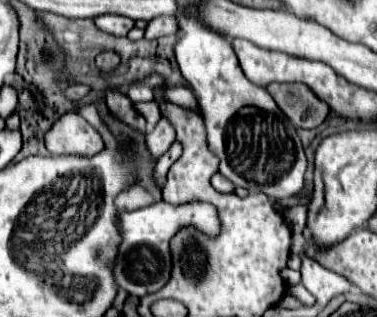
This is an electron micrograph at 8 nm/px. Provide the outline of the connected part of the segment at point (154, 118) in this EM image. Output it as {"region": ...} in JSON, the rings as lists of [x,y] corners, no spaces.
{"region":[[[150,101],[150,103],[138,103],[136,105],[136,109],[146,117],[146,121],[148,121],[148,125],[146,125],[146,131],[150,131],[150,129],[154,129],[156,127],[156,123],[160,121],[160,105],[156,103],[156,101]]]}

